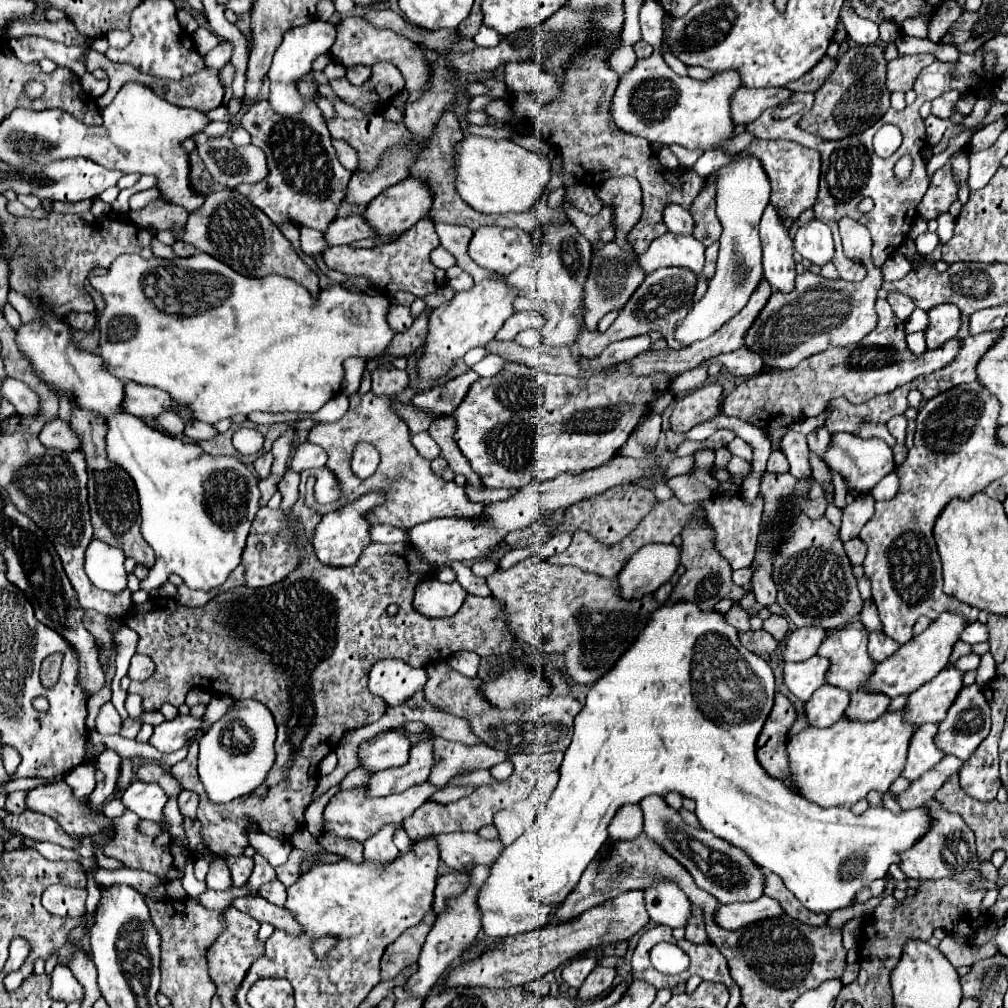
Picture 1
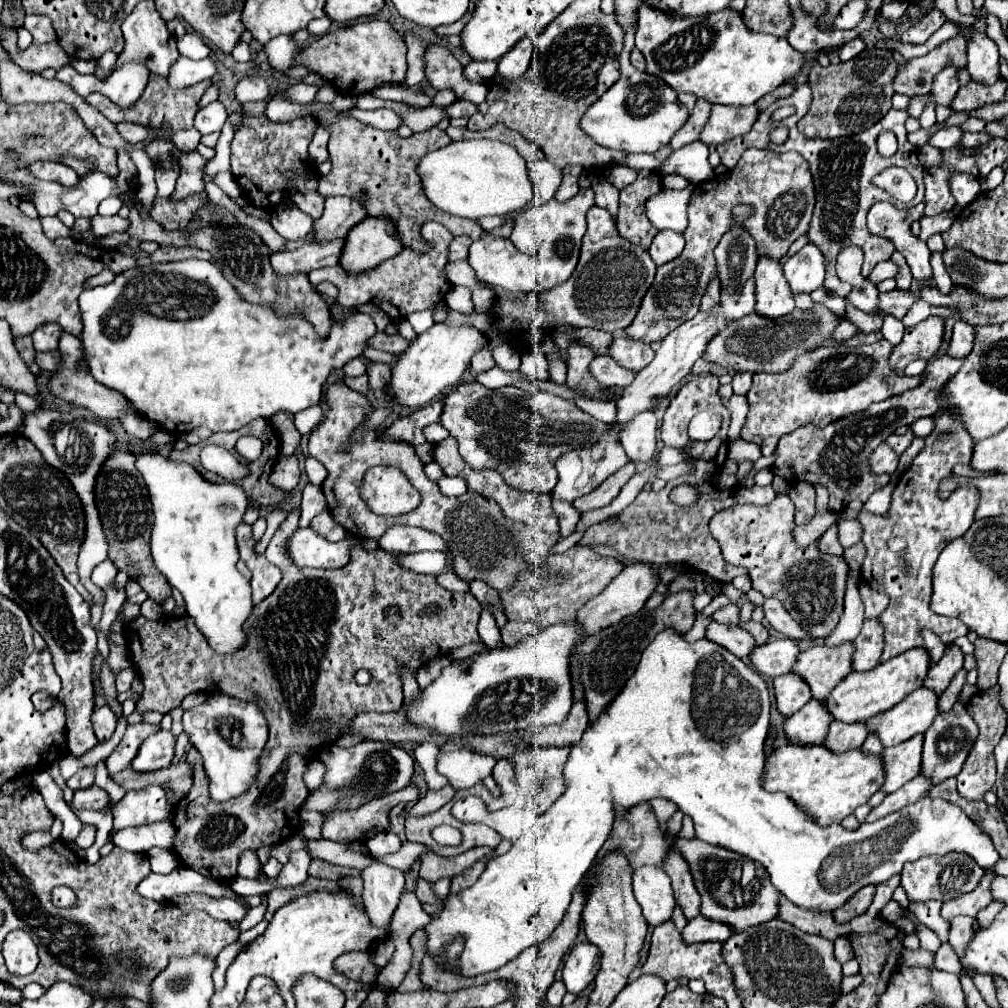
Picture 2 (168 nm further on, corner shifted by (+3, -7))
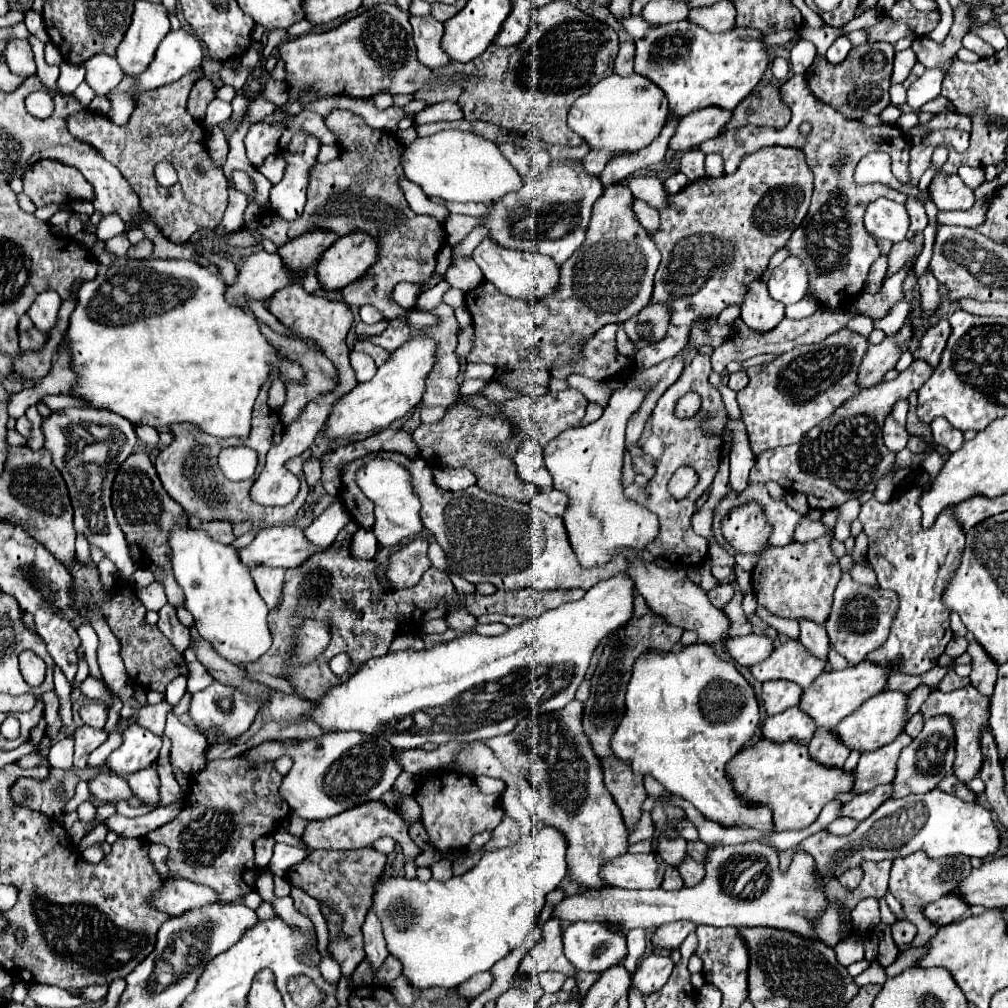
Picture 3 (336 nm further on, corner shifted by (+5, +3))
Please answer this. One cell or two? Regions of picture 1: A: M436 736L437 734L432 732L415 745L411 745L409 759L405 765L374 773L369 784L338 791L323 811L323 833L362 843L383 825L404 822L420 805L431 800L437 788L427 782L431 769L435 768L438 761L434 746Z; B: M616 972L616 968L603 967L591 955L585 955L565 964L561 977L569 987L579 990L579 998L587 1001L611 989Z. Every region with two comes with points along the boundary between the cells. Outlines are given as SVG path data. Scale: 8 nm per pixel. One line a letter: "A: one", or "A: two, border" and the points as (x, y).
A: two, border (426, 782), (419, 782), (401, 792), (382, 796), (372, 796), (367, 791), (369, 784)
B: two, border (597, 964), (587, 975), (579, 990)

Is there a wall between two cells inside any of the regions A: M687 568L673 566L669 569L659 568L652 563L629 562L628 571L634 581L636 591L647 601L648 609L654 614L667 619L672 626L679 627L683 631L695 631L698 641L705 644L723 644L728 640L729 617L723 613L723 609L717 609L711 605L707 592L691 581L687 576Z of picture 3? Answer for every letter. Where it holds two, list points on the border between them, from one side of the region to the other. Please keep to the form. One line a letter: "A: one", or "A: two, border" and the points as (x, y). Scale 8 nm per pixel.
A: one

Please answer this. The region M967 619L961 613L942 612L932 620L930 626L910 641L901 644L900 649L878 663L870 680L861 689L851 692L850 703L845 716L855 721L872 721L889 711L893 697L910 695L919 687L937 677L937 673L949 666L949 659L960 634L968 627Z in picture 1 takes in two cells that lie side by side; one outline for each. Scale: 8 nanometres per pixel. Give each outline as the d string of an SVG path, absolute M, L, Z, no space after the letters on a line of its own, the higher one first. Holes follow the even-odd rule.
M940 613L926 630L901 644L900 649L892 657L878 663L870 680L862 686L863 690L885 693L890 698L904 694L910 695L919 687L932 681L937 677L937 673L950 665L952 650L968 624L967 619L961 613Z
M861 689L851 692L845 716L855 721L872 721L889 711L892 698L881 692Z

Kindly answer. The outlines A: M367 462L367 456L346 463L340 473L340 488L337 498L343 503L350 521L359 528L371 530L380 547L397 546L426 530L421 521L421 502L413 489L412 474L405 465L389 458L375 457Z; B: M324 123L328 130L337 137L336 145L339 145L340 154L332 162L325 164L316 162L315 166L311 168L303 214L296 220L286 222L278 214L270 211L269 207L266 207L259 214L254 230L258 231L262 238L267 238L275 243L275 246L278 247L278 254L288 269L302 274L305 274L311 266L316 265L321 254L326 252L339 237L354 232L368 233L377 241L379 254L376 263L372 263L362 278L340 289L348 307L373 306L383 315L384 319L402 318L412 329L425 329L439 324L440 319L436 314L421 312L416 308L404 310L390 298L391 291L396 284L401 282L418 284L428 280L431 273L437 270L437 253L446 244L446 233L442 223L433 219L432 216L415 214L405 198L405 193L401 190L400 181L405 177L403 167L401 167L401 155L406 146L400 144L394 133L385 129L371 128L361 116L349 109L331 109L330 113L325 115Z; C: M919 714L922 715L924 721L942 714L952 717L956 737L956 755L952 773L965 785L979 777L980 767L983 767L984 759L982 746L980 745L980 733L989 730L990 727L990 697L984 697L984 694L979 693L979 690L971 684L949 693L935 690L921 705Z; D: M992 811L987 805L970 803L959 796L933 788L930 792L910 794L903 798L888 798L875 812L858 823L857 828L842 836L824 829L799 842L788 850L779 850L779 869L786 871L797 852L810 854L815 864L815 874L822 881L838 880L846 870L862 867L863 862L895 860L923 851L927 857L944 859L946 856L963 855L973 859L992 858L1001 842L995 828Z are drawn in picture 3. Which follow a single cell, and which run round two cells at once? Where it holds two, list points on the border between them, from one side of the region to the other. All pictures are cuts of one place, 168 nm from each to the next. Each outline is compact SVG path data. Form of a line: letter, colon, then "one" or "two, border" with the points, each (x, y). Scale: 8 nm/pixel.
A: two, border (365, 464), (355, 472), (355, 483), (373, 505), (374, 520), (370, 528)
B: two, border (339, 236), (325, 228), (312, 228), (278, 247)
C: one
D: one

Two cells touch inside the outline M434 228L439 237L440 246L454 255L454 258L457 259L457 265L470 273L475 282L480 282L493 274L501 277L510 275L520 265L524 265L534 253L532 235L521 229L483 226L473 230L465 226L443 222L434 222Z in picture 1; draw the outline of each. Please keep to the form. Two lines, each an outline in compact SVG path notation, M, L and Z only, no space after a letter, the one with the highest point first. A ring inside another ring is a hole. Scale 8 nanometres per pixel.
M434 222L434 228L439 237L440 246L454 255L454 258L457 259L457 265L470 273L473 281L480 282L482 279L493 276L493 273L477 265L468 255L468 246L474 235L473 229L443 222Z
M483 226L474 230L468 255L477 265L501 277L524 265L532 253L532 235L521 229Z

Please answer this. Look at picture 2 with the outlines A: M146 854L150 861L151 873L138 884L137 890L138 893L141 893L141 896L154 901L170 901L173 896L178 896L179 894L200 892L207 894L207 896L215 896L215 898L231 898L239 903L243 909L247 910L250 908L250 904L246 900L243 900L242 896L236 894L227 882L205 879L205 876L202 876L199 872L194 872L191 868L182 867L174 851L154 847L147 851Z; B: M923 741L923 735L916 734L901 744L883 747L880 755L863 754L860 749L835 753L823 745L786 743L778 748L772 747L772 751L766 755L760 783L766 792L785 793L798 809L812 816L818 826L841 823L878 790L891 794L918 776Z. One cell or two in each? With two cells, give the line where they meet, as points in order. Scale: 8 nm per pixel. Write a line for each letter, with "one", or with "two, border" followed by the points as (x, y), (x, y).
A: two, border (179, 864), (169, 873), (151, 873)
B: two, border (880, 755), (883, 772), (883, 781), (880, 789)

